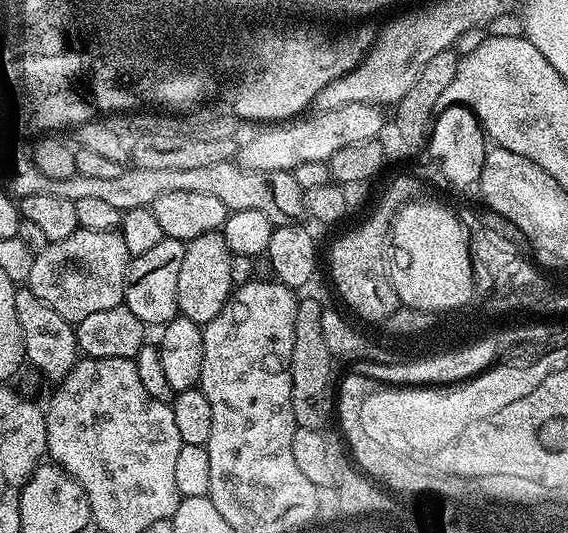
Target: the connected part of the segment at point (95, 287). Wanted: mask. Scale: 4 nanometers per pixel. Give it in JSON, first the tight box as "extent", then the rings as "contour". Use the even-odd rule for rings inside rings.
{"extent":[28,228,132,323],"contour":[[[79,228],[68,239],[51,241],[37,250],[32,263],[28,288],[32,295],[44,299],[52,311],[77,323],[96,311],[123,304],[126,295],[126,269],[132,258],[118,229],[92,231]]]}

